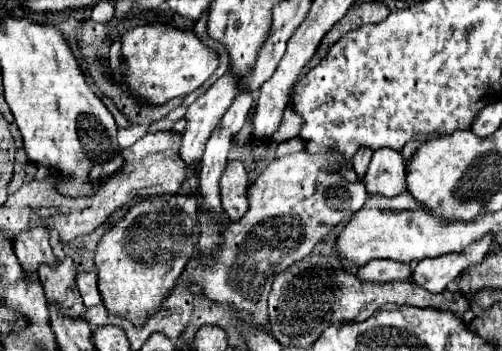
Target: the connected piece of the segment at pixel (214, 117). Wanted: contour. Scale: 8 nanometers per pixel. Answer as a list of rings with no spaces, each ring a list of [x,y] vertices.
[[[224,74],[220,80],[216,80],[208,88],[208,92],[204,96],[200,96],[196,102],[192,102],[188,106],[188,112],[184,116],[186,118],[186,128],[182,132],[182,146],[178,150],[178,156],[186,164],[186,168],[194,170],[194,176],[198,176],[198,172],[200,172],[200,160],[202,160],[202,154],[204,154],[204,144],[210,138],[210,134],[216,128],[216,124],[220,122],[220,118],[224,116],[224,112],[228,110],[228,102],[234,100],[232,96],[236,92],[238,92],[238,80],[232,74]]]

